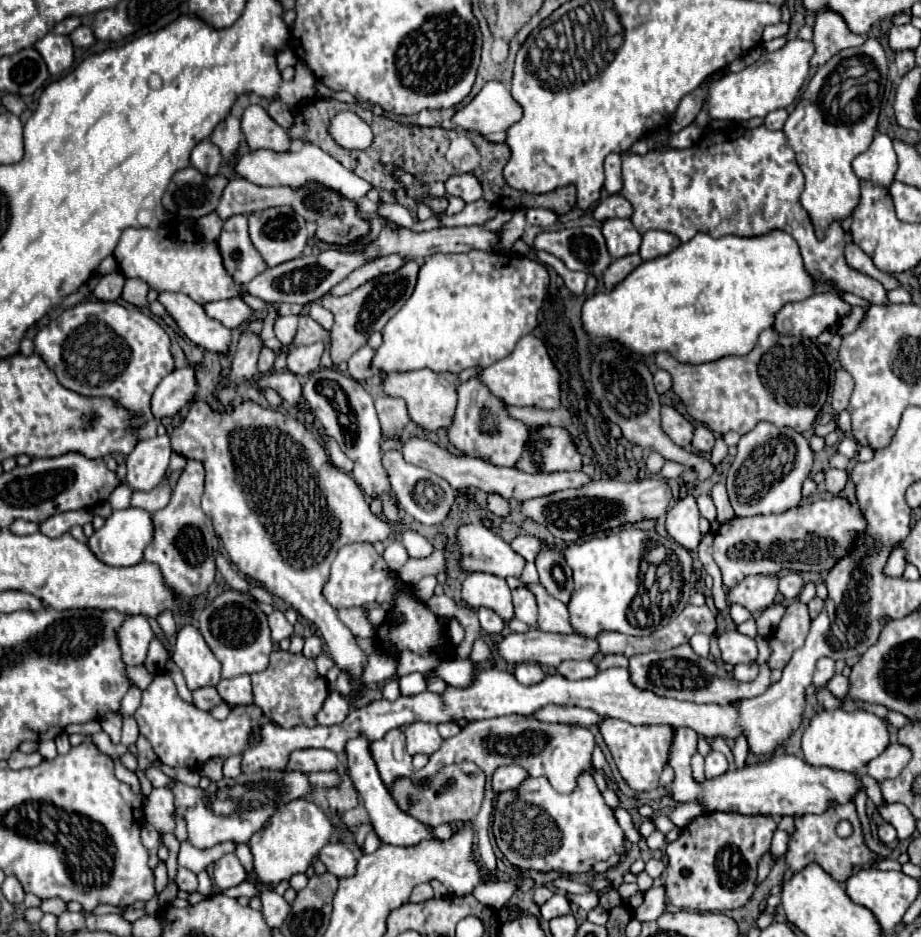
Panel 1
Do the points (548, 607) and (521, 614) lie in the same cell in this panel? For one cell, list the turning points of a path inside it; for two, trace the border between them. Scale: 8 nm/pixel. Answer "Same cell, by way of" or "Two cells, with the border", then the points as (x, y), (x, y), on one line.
Two cells, with the border (512, 591), (517, 588), (526, 588), (534, 594), (538, 610), (537, 625), (535, 628)

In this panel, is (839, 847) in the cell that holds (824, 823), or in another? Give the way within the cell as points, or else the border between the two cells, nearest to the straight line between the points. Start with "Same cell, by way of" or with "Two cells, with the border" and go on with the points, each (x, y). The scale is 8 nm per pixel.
Same cell, by way of (831, 835)

